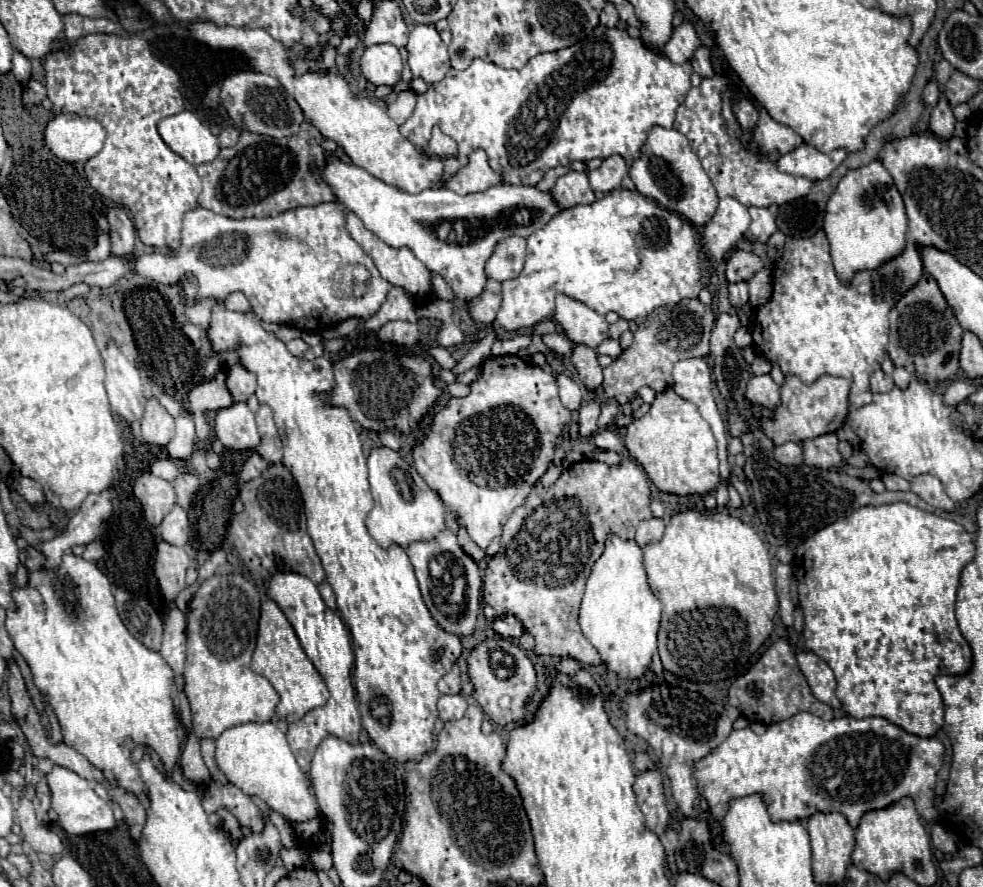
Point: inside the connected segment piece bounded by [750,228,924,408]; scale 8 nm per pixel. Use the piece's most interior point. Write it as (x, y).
(814, 324)

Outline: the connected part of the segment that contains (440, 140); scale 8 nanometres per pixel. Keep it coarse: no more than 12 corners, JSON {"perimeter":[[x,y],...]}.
{"perimeter":[[434,128],[430,156],[454,156],[456,144],[440,128]]}

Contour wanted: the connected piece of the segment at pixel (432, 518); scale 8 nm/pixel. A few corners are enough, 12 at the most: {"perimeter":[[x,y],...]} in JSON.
{"perimeter":[[402,454],[368,456],[382,548],[430,542],[446,528],[444,502]]}

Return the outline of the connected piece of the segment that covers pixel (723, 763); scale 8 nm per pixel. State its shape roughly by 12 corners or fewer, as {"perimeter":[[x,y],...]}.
{"perimeter":[[810,712],[732,734],[694,764],[716,820],[772,820],[904,796],[926,822],[944,744],[886,718]]}

